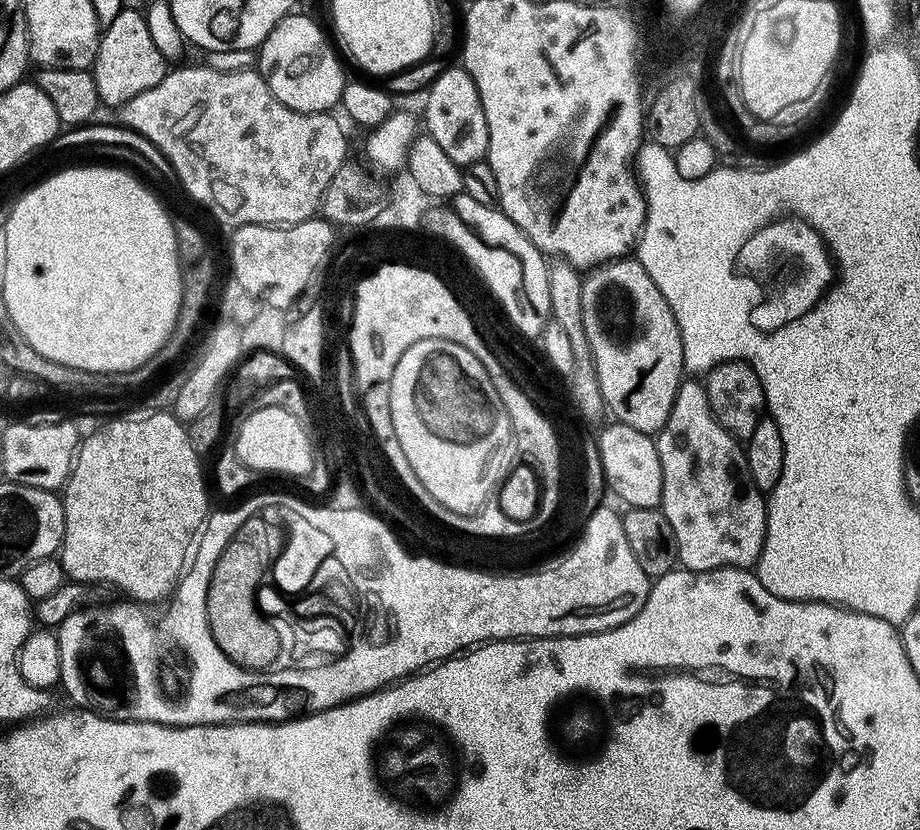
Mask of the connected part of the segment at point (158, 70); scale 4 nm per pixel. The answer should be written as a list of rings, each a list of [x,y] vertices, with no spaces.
[[[124,7],[114,17],[114,22],[102,29],[98,54],[90,71],[98,86],[101,105],[109,104],[112,110],[119,110],[123,104],[130,102],[130,98],[142,94],[142,90],[150,90],[150,86],[158,86],[158,82],[162,82],[162,78],[170,71],[170,64],[165,60],[162,50],[154,46],[154,38],[150,38],[150,26],[146,26],[146,18],[139,7]]]

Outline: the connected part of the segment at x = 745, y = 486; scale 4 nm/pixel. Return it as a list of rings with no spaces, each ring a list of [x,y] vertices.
[[[688,378],[683,381],[676,395],[676,401],[670,412],[670,418],[660,427],[660,431],[654,436],[658,459],[662,466],[662,494],[660,503],[666,522],[670,522],[670,526],[674,530],[674,538],[676,539],[676,555],[679,563],[683,565],[689,572],[709,572],[715,568],[747,568],[751,569],[757,558],[762,554],[764,549],[764,539],[766,538],[766,522],[768,521],[768,505],[766,503],[765,493],[758,490],[758,486],[754,486],[754,482],[750,478],[750,470],[746,466],[746,458],[744,457],[744,449],[738,443],[736,437],[726,431],[720,424],[720,419],[711,410],[711,404],[707,398],[707,390],[705,385],[699,379]]]

